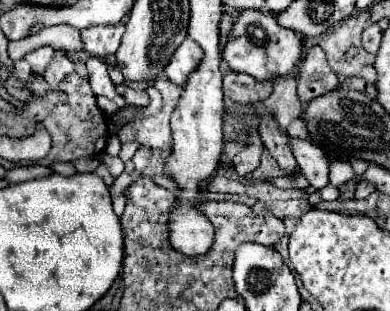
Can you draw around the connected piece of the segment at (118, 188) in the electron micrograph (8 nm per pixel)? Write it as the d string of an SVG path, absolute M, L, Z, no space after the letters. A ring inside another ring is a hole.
M136 170L136 172L132 172L132 174L126 174L126 172L122 172L116 180L114 180L114 184L108 188L110 190L110 194L112 196L118 196L118 194L122 194L134 180L138 180L142 174Z

